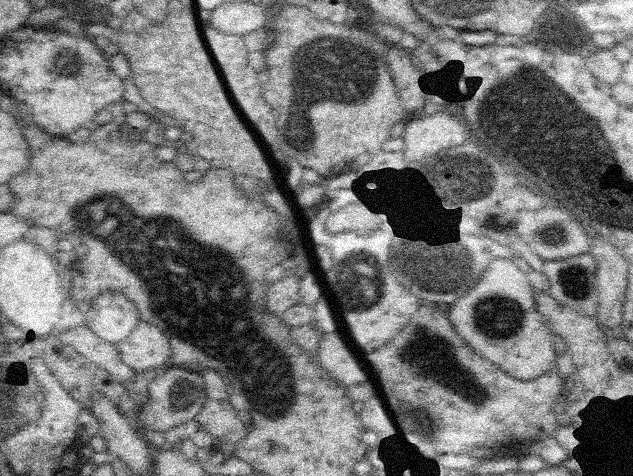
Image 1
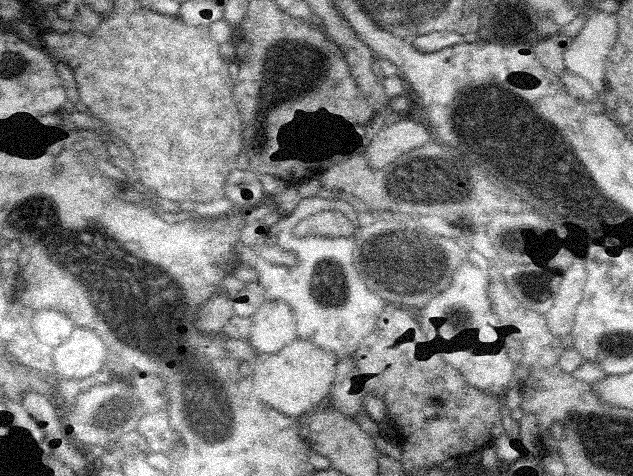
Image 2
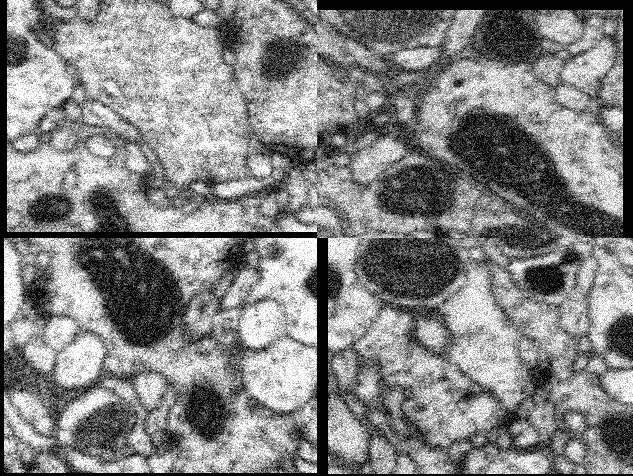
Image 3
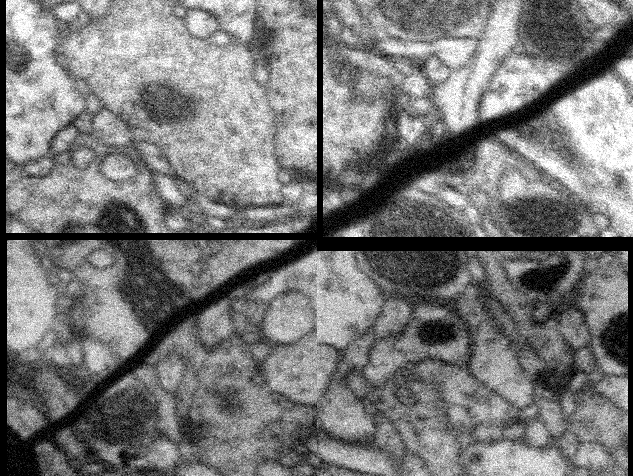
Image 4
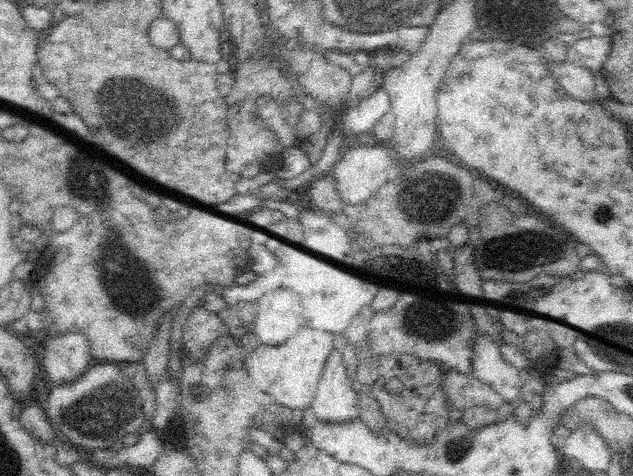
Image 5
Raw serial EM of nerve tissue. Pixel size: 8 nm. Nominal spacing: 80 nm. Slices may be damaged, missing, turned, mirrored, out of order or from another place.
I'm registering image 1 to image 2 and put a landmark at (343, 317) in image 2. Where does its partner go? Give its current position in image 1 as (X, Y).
(371, 314)

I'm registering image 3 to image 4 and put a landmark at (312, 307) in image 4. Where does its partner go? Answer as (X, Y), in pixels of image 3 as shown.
(285, 315)

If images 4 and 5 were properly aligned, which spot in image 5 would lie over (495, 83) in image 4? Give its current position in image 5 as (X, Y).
(450, 69)

